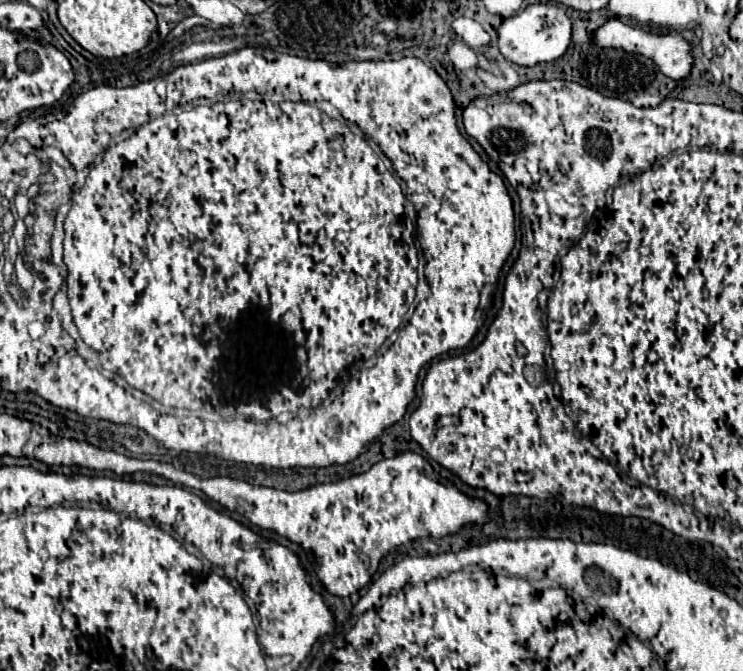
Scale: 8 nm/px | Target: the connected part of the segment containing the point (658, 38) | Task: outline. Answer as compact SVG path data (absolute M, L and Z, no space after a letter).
M609 20L605 26L601 26L597 30L597 42L599 46L603 48L621 48L629 53L643 54L647 58L651 58L659 70L673 78L673 80L685 80L691 76L691 70L693 70L693 50L691 50L691 44L677 32L667 32L667 34L651 34L651 32L645 32L641 28L625 24L621 20Z

